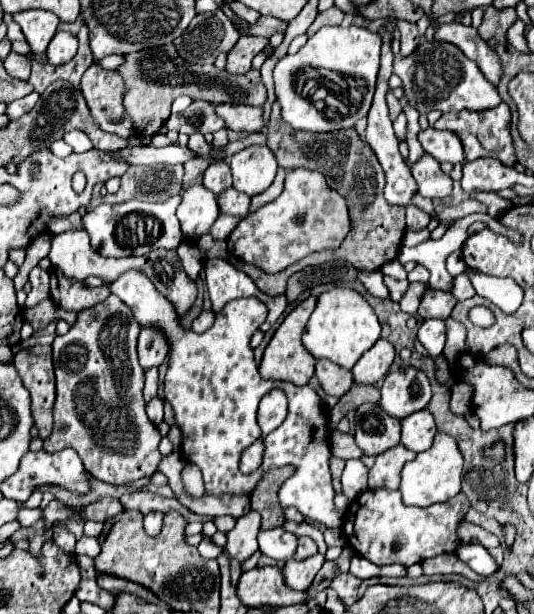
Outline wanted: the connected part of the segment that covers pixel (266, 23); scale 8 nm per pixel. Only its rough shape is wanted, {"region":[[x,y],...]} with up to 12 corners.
{"region":[[260,16],[240,34],[270,38],[276,30],[286,30],[286,22],[274,16]]}

